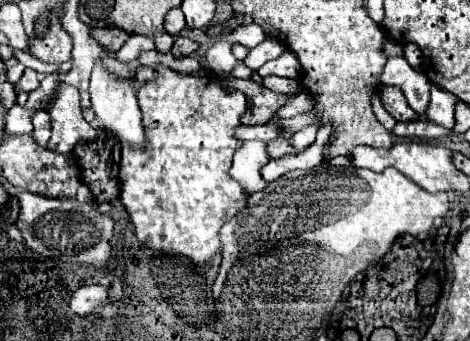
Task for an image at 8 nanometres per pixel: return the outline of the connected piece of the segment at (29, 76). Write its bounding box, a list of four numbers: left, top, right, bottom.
[16,69,40,93]

